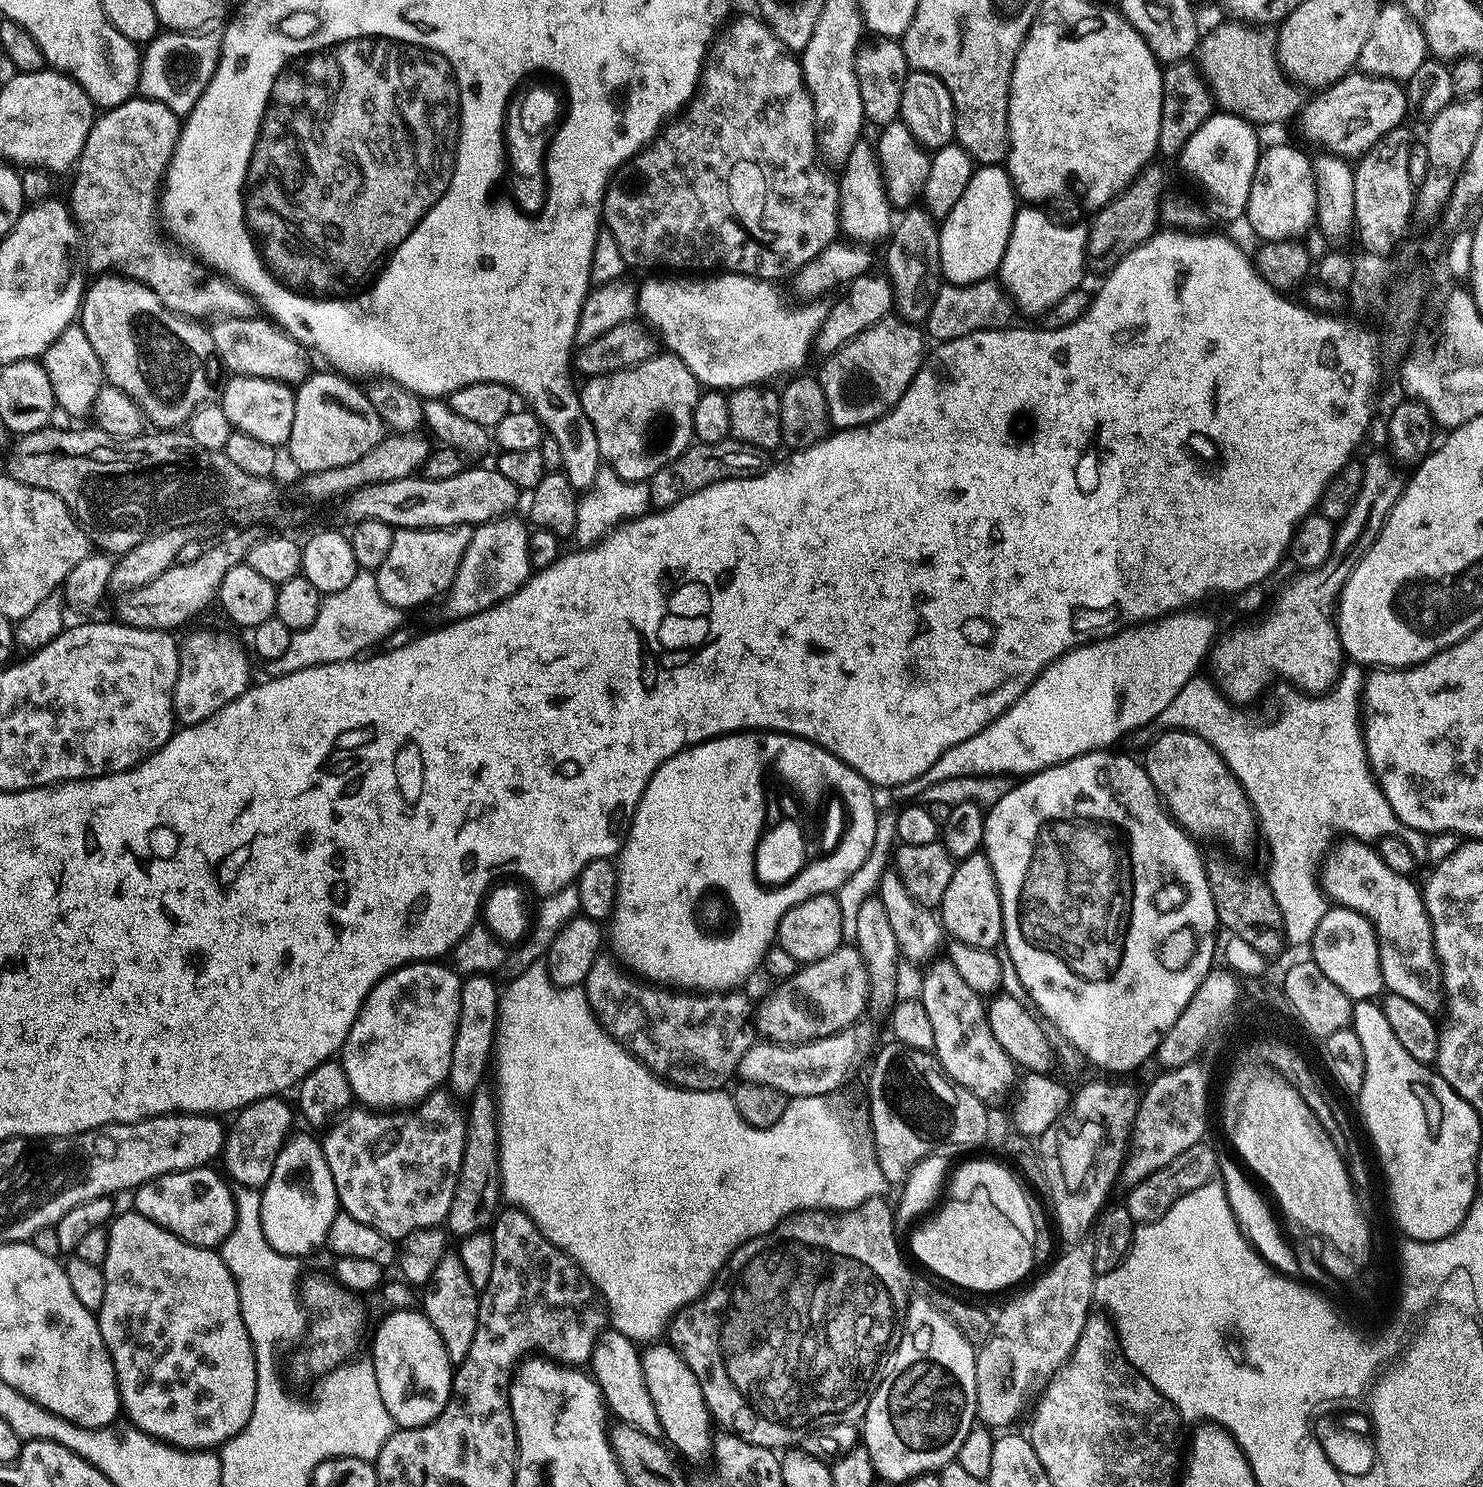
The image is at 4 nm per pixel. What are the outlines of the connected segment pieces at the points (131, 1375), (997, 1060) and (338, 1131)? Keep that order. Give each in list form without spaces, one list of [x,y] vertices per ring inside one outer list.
[[[135,1210],[119,1216],[108,1228],[110,1250],[102,1266],[106,1298],[102,1298],[98,1319],[112,1356],[123,1411],[155,1440],[185,1450],[219,1449],[250,1422],[256,1393],[256,1359],[246,1322],[242,1322],[234,1278],[219,1251],[187,1244]]]
[[[940,963],[924,976],[924,989],[919,997],[926,1006],[926,1014],[930,1014],[930,1026],[934,1026],[934,1055],[953,1084],[973,1092],[984,1105],[993,1106],[1006,1099],[1015,1084],[1017,1087],[1018,1065],[994,1038],[985,1001],[980,1001],[981,993],[972,992],[952,964]]]
[[[437,1090],[403,1114],[381,1114],[356,1106],[329,1127],[322,1147],[334,1178],[339,1207],[352,1218],[374,1226],[374,1230],[393,1242],[411,1236],[419,1228],[443,1225],[452,1205],[464,1153],[466,1116],[455,1103],[459,1104],[447,1091]]]

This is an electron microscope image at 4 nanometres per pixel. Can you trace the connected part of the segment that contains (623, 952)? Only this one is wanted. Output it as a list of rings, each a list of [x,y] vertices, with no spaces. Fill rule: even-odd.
[[[767,730],[729,732],[726,736],[715,736],[712,740],[704,740],[701,744],[694,744],[690,748],[683,748],[681,752],[676,752],[669,760],[662,762],[662,766],[658,766],[658,770],[654,770],[642,798],[636,803],[636,813],[633,814],[632,822],[626,829],[618,859],[615,861],[618,890],[616,891],[616,904],[612,908],[610,917],[610,925],[612,924],[611,955],[629,973],[656,986],[671,986],[676,990],[699,990],[704,994],[711,992],[723,994],[739,989],[740,983],[732,976],[732,966],[730,966],[730,958],[728,958],[728,942],[724,942],[726,940],[724,926],[732,926],[732,916],[748,916],[748,910],[750,910],[750,914],[780,912],[785,915],[786,910],[790,910],[806,898],[832,894],[839,890],[847,879],[866,862],[871,847],[874,846],[878,805],[876,806],[872,801],[872,792],[874,793],[873,785],[863,780],[852,768],[847,768],[837,756],[830,754],[817,744],[811,744],[809,740],[804,740],[801,736],[789,736],[786,732]],[[768,760],[776,760],[776,764],[780,764],[780,772],[784,772],[784,776],[792,776],[792,780],[816,780],[816,784],[820,784],[820,780],[832,780],[832,784],[836,784],[836,788],[840,788],[840,792],[844,792],[844,800],[848,800],[848,808],[852,808],[852,832],[839,837],[840,845],[828,850],[828,860],[820,860],[820,864],[812,864],[812,868],[808,868],[808,872],[804,872],[804,876],[800,876],[800,880],[796,880],[796,884],[792,884],[792,888],[784,888],[784,892],[772,892],[772,896],[764,896],[764,892],[760,892],[760,888],[756,888],[756,884],[752,884],[752,844],[760,844],[759,838],[756,837],[756,828],[760,828],[760,768],[764,768],[764,764],[768,764]]]

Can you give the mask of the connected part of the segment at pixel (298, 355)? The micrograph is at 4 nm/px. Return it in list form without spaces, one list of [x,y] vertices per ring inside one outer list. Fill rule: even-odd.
[[[249,318],[247,320],[220,320],[211,325],[212,347],[215,355],[237,376],[257,376],[277,380],[289,386],[299,386],[310,375],[309,349],[289,336],[279,324],[271,319]]]

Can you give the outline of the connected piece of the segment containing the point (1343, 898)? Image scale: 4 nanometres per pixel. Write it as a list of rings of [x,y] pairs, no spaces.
[[[1344,838],[1337,848],[1330,847],[1318,868],[1318,881],[1323,894],[1329,901],[1341,908],[1352,908],[1363,914],[1380,939],[1380,969],[1384,987],[1388,992],[1402,994],[1414,1006],[1436,1014],[1442,1008],[1442,985],[1440,982],[1440,963],[1436,960],[1436,947],[1432,937],[1432,923],[1428,911],[1424,909],[1424,898],[1419,887],[1415,888],[1409,877],[1398,874],[1382,862],[1379,851],[1371,843],[1363,840]]]

